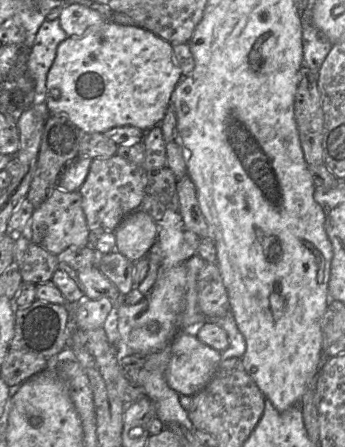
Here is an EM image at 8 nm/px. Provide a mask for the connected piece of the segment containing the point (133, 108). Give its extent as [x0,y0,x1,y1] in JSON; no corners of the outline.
[46,20,183,133]

